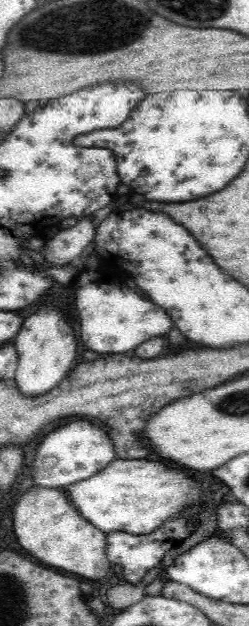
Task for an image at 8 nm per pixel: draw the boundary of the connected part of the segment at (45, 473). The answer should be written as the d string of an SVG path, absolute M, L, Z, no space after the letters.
M84 418L78 422L70 422L58 430L46 430L38 438L36 458L30 466L30 474L34 478L34 486L40 488L64 488L68 484L76 484L80 480L88 480L96 472L104 470L112 460L116 460L116 448L110 436L96 428L94 424L86 422Z

